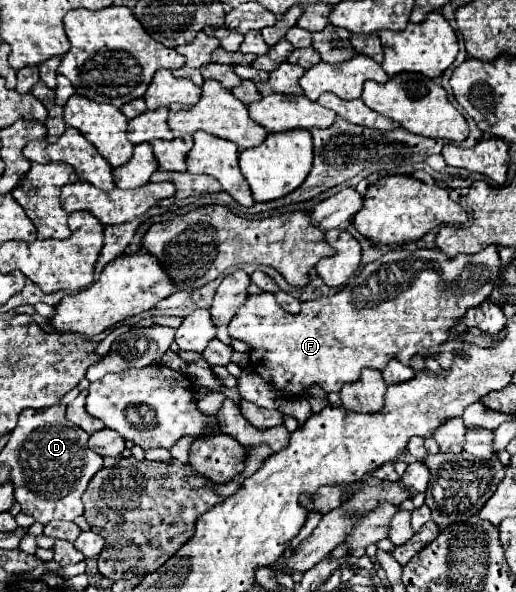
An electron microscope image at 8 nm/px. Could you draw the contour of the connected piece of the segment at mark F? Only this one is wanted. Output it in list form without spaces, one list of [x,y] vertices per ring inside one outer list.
[[[489,246],[477,254],[457,254],[455,258],[441,254],[437,248],[393,250],[361,268],[361,272],[337,294],[303,302],[299,314],[285,312],[271,292],[249,296],[229,322],[229,334],[231,338],[251,344],[249,354],[255,372],[261,374],[265,382],[273,382],[283,396],[299,396],[311,384],[321,384],[325,392],[339,392],[343,382],[355,382],[365,366],[383,370],[389,358],[399,358],[407,364],[421,348],[443,344],[449,338],[449,328],[455,326],[455,320],[463,316],[467,308],[479,306],[489,298],[499,274],[499,264],[497,246]]]

